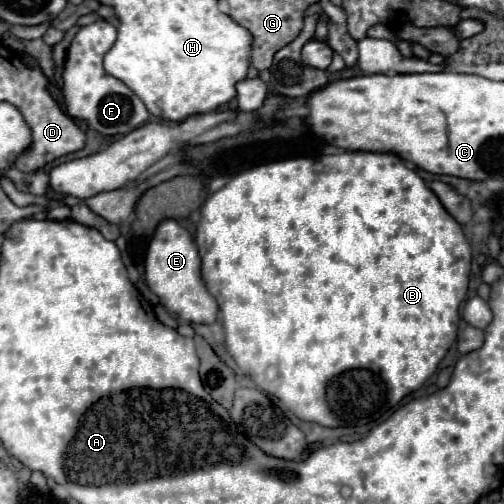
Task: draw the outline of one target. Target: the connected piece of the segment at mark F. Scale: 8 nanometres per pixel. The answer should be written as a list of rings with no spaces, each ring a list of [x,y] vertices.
[[[98,20],[80,28],[80,32],[68,46],[68,64],[64,62],[62,70],[62,98],[66,114],[76,120],[84,120],[90,130],[102,136],[128,134],[150,118],[144,102],[124,82],[106,74],[106,70],[102,68],[102,58],[114,42],[116,28],[106,20]]]

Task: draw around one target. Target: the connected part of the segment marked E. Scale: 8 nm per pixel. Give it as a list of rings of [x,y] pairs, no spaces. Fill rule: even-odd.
[[[164,220],[148,246],[146,284],[160,298],[162,306],[192,324],[212,324],[218,318],[218,304],[200,278],[200,256],[190,232],[176,220]]]

